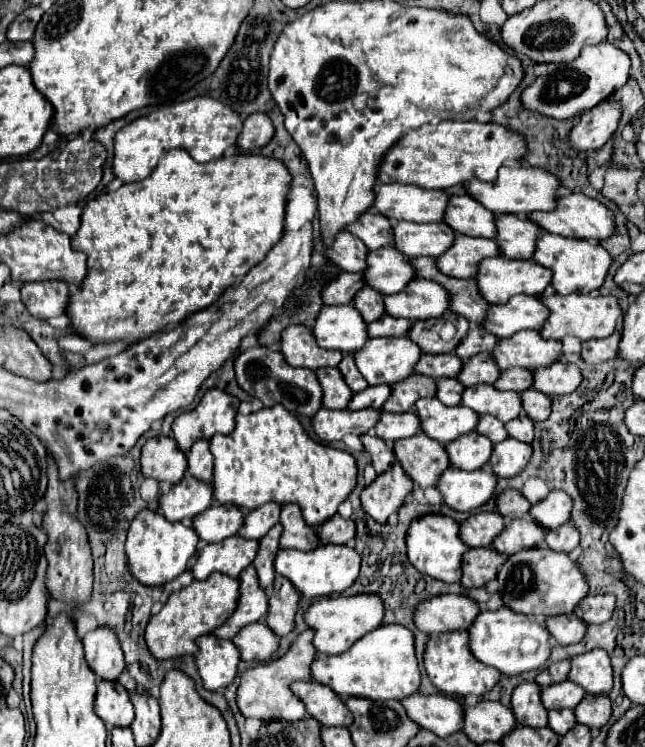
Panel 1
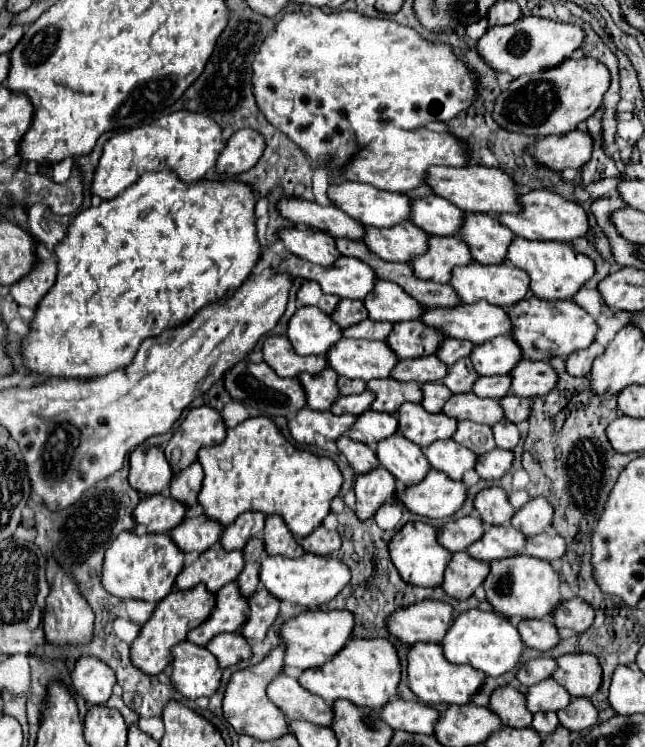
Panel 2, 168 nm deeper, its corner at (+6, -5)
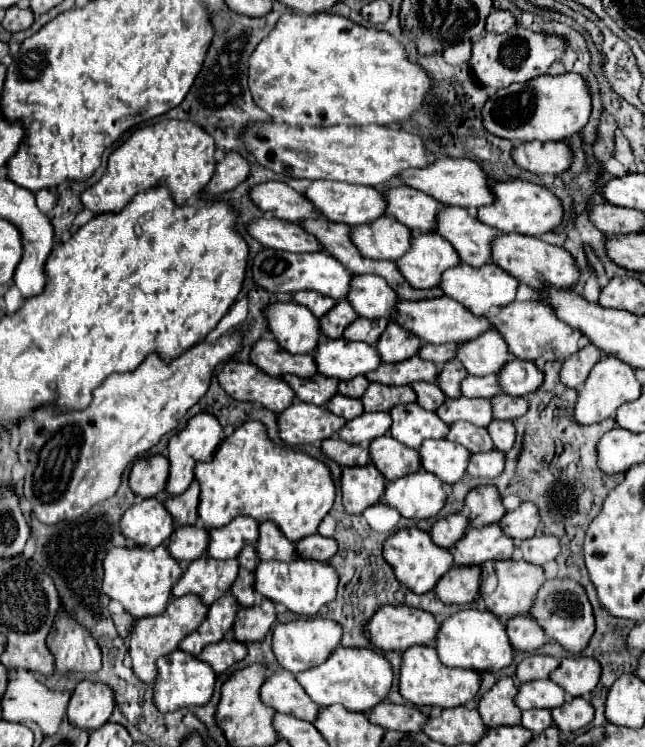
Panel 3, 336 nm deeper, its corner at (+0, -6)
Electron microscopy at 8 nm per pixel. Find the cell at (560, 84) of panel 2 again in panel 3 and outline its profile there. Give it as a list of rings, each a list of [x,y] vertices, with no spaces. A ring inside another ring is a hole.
[[[566,72],[560,76],[544,74],[524,84],[510,84],[508,88],[492,92],[486,108],[482,110],[488,132],[512,142],[566,140],[588,124],[590,114],[592,94],[588,90],[588,80],[576,72]]]

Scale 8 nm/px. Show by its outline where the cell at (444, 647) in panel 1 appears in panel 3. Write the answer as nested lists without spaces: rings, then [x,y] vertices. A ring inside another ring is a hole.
[[[414,646],[402,654],[400,694],[416,706],[438,706],[438,708],[464,706],[478,694],[480,680],[482,678],[476,670],[458,670],[444,666],[434,646]]]

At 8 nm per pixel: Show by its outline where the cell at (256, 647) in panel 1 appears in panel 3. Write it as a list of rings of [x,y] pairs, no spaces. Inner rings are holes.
[[[224,638],[220,642],[214,642],[202,650],[198,656],[200,660],[206,660],[216,674],[222,674],[226,668],[230,668],[234,662],[242,660],[248,654],[246,644],[234,640],[234,638]]]

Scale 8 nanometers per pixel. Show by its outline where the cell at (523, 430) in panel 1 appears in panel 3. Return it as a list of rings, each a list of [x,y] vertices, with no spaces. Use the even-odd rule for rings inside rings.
[[[494,420],[494,424],[488,426],[488,432],[490,432],[492,440],[494,440],[496,450],[500,450],[500,452],[508,452],[516,442],[516,430],[514,430],[512,422]]]

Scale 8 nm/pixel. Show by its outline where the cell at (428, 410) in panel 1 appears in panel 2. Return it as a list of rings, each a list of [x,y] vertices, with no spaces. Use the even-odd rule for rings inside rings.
[[[404,403],[398,409],[398,433],[418,447],[428,447],[438,439],[450,439],[456,431],[456,423],[444,413],[428,413],[422,405]]]

